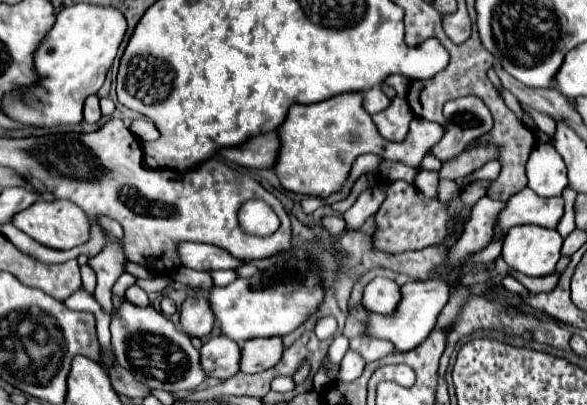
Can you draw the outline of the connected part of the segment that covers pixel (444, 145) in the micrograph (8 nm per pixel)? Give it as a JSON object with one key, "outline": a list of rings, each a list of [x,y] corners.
{"outline":[[[474,95],[452,99],[444,105],[446,133],[430,149],[438,159],[446,161],[462,153],[472,141],[490,133],[494,121],[482,99]]]}

